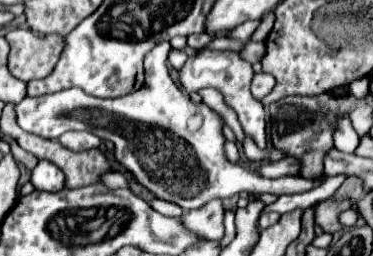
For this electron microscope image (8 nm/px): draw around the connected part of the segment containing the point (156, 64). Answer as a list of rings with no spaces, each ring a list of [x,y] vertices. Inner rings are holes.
[[[162,41],[144,57],[144,85],[134,95],[98,99],[80,87],[72,87],[52,95],[26,97],[16,105],[18,125],[44,139],[58,139],[62,133],[74,129],[88,129],[100,139],[110,139],[116,145],[116,161],[152,195],[180,205],[184,213],[200,209],[212,199],[228,199],[242,191],[254,197],[260,193],[290,195],[310,191],[322,183],[322,179],[310,181],[304,177],[264,179],[242,165],[230,163],[224,153],[224,119],[204,101],[194,103],[174,83],[166,67],[170,49],[170,43]]]

